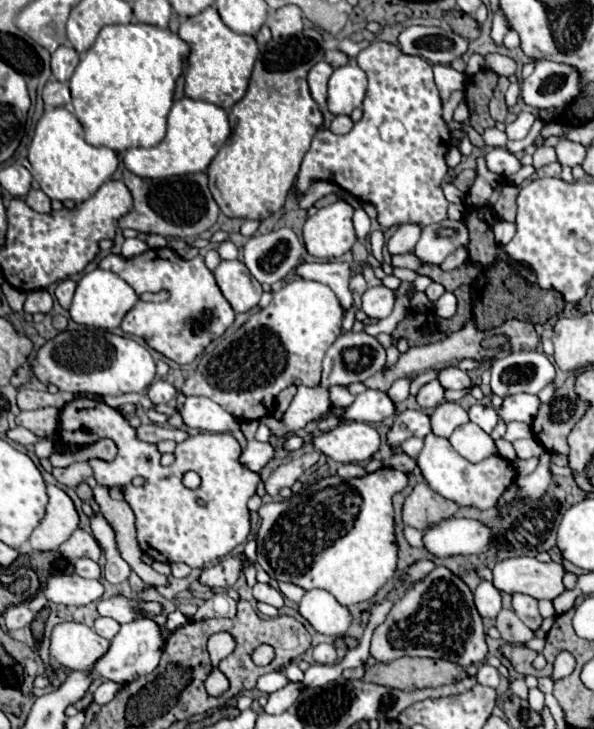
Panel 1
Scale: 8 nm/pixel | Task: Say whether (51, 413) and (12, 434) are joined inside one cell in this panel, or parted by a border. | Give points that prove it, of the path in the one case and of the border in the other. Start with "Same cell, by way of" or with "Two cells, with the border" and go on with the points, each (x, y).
Two cells, with the border (14, 424), (25, 427), (28, 431), (41, 438)

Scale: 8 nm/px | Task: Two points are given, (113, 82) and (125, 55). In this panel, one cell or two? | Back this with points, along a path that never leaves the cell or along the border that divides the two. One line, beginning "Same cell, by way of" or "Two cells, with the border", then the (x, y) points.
Same cell, by way of (122, 71)

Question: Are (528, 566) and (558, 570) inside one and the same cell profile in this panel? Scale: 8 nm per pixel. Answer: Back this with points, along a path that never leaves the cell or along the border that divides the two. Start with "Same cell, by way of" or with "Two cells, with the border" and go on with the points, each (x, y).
Same cell, by way of (543, 569)

